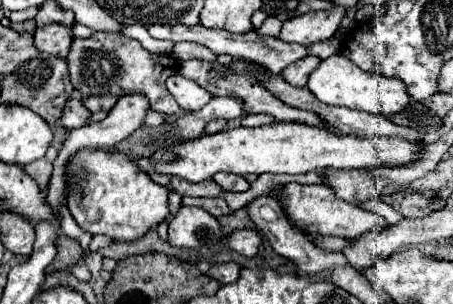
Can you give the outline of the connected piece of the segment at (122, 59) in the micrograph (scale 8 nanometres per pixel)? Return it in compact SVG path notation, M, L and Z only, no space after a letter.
M94 32L92 38L80 40L76 38L70 54L68 54L68 68L70 68L70 82L76 90L86 94L144 94L150 100L152 110L160 114L176 114L178 104L174 102L174 96L166 90L166 78L168 68L160 64L162 54L152 54L142 48L138 40L132 38L114 38L114 34L102 34Z

